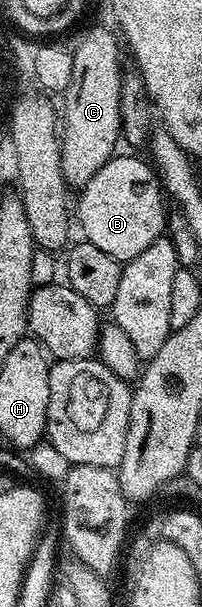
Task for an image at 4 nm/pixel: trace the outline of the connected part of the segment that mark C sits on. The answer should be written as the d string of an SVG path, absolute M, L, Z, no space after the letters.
M94 27L72 47L72 81L64 93L66 119L64 115L64 122L60 127L62 172L71 188L81 189L88 181L92 181L92 177L96 177L96 173L104 169L107 161L114 158L114 146L122 139L120 85L124 74L123 48L120 46L119 36L115 32L114 35L106 27Z

